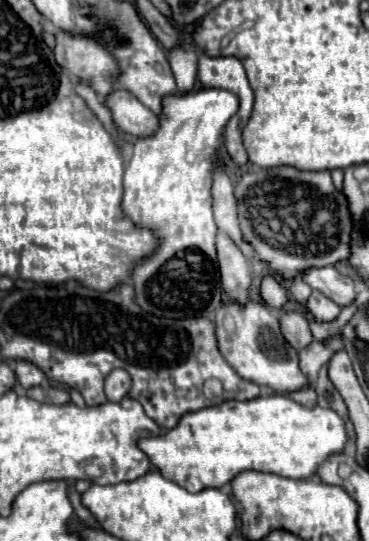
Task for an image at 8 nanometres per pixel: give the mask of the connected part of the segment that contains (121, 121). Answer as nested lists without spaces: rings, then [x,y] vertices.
[[[114,89],[104,105],[112,111],[116,127],[126,135],[142,139],[152,137],[158,131],[158,117],[148,111],[148,107],[144,107],[130,91]]]

